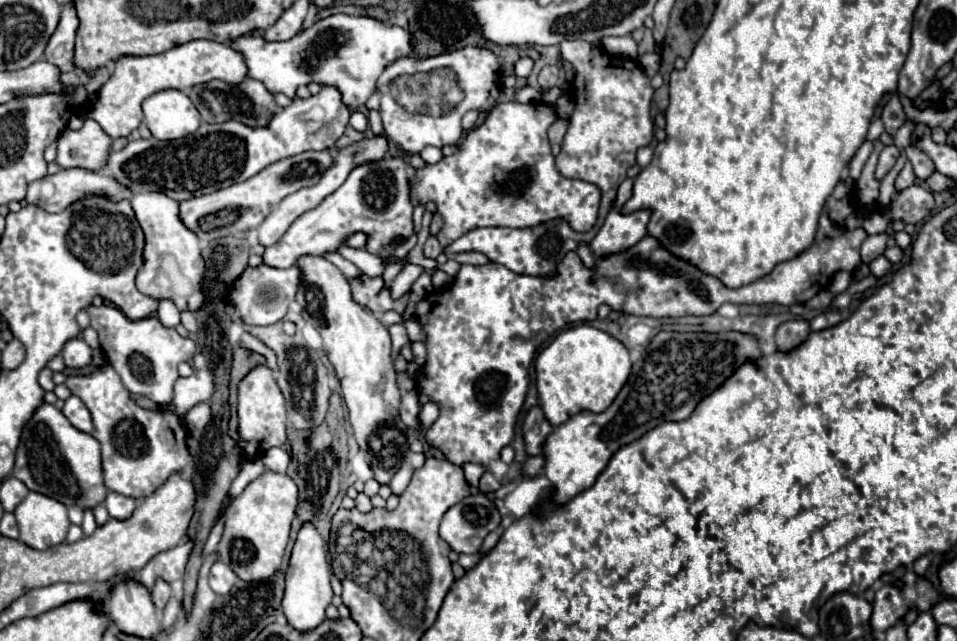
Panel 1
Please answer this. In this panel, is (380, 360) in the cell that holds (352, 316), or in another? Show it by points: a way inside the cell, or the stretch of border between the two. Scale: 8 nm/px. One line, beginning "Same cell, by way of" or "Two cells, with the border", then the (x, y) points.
Same cell, by way of (369, 336)

